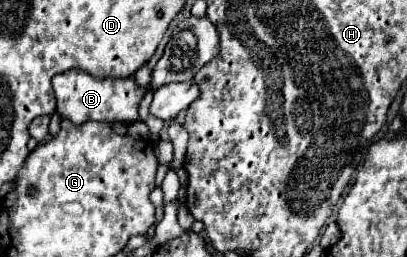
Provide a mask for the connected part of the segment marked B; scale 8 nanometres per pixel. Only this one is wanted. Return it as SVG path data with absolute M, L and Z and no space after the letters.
M70 69L62 75L56 75L52 81L58 107L56 111L64 117L70 119L76 125L82 125L84 121L140 121L138 115L138 105L144 99L144 95L150 91L150 85L140 87L134 77L90 77L90 73L82 73L80 69Z

